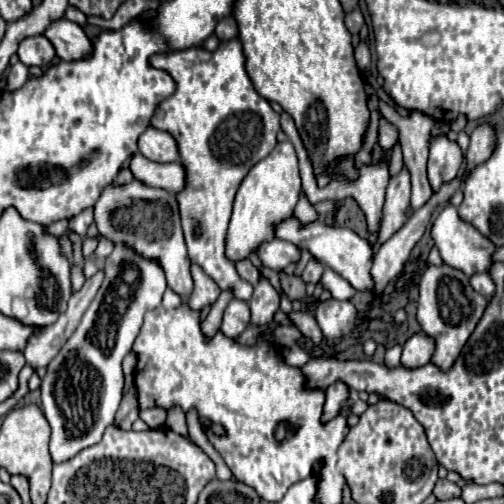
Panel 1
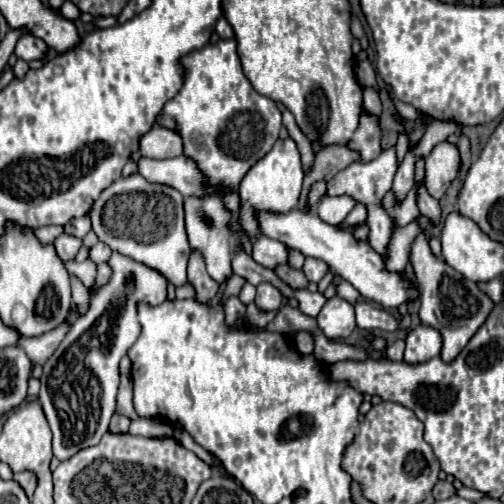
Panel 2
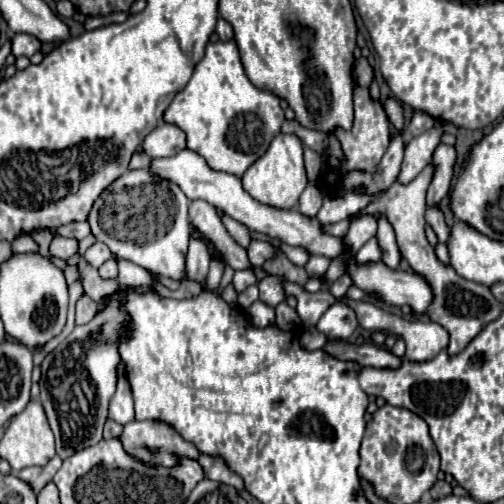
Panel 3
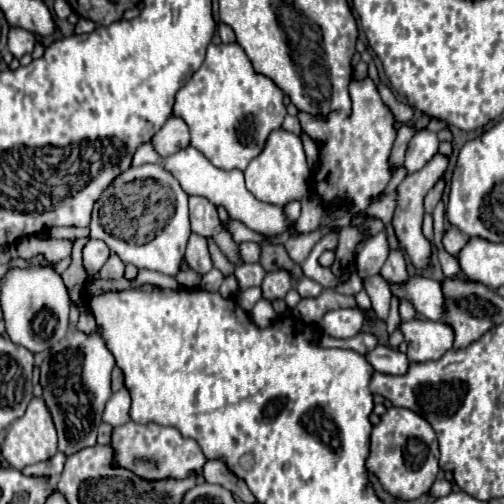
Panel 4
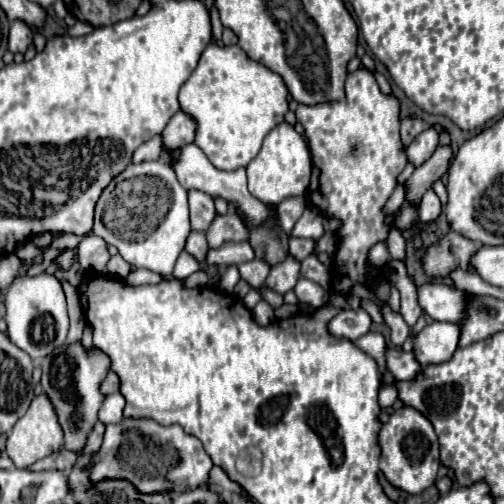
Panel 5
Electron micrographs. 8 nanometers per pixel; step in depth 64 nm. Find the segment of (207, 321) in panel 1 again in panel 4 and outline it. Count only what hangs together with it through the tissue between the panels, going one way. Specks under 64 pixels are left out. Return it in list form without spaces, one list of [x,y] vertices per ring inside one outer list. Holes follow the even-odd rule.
[[[240,264],[240,266],[236,266],[234,276],[238,280],[238,288],[246,290],[250,286],[260,286],[266,272],[264,272],[264,268],[260,268],[260,264]]]

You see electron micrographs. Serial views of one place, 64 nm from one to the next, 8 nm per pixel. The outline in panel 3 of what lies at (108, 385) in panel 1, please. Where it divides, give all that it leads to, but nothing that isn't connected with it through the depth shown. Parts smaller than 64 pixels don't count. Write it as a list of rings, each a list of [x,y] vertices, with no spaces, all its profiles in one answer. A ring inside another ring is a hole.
[[[114,256],[114,260],[118,262],[118,286],[120,290],[112,292],[106,300],[106,304],[102,306],[102,310],[98,310],[94,314],[94,318],[88,322],[88,324],[82,324],[70,332],[70,336],[66,336],[44,360],[42,360],[42,378],[40,378],[40,402],[44,406],[44,412],[48,416],[48,422],[50,422],[50,428],[54,432],[54,438],[56,438],[56,454],[64,460],[68,456],[72,456],[74,452],[78,450],[84,450],[88,446],[94,446],[102,440],[102,428],[108,420],[108,406],[110,406],[110,400],[116,392],[116,366],[120,362],[120,352],[118,352],[118,346],[122,340],[128,340],[130,338],[130,328],[128,328],[128,322],[130,322],[130,314],[122,308],[124,306],[124,300],[126,300],[126,294],[128,294],[128,288],[132,288],[134,292],[138,294],[146,294],[146,292],[154,292],[154,282],[156,282],[156,276],[152,272],[148,272],[146,268],[140,268],[138,264],[132,264],[130,260],[124,260],[124,258],[118,258]]]

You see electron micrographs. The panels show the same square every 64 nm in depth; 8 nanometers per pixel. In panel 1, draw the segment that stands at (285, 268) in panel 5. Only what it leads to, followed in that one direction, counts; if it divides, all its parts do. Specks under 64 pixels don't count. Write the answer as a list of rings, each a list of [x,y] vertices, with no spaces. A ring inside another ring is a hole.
[[[262,278],[254,286],[254,294],[248,300],[248,304],[250,304],[250,324],[254,326],[272,324],[274,314],[280,308],[280,294],[266,278]]]

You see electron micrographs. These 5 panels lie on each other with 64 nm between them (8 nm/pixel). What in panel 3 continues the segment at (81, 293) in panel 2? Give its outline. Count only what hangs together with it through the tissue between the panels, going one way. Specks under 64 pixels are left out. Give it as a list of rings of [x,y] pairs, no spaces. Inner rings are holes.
[[[82,294],[78,298],[78,302],[76,302],[76,322],[78,324],[86,324],[88,320],[92,320],[92,316],[96,314],[96,310],[98,310],[96,302],[88,294]]]

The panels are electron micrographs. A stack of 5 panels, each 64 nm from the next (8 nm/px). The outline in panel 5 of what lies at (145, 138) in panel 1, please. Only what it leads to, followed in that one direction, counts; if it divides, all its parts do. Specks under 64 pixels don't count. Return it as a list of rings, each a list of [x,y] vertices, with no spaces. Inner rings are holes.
[[[176,112],[172,120],[162,130],[162,150],[172,152],[182,148],[184,144],[190,144],[194,140],[196,124],[192,124],[192,118],[184,116],[184,112]]]

